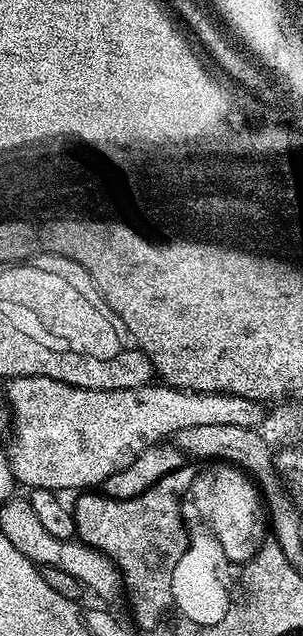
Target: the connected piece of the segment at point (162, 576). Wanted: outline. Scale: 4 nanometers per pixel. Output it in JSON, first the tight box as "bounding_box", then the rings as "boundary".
{"bounding_box":[73,467,193,593],"boundary":[[[179,467],[175,471],[170,471],[165,477],[161,477],[161,481],[154,483],[145,493],[141,493],[132,499],[114,499],[102,493],[80,494],[78,496],[80,499],[73,503],[75,534],[78,542],[102,551],[104,555],[109,556],[111,559],[117,557],[117,555],[127,557],[129,567],[133,567],[137,563],[141,573],[145,577],[149,577],[149,587],[153,589],[151,593],[163,593],[163,591],[173,593],[171,568],[174,566],[175,560],[179,558],[181,549],[178,546],[172,546],[171,543],[167,543],[167,531],[163,530],[161,537],[155,535],[155,527],[171,527],[171,531],[175,531],[175,523],[167,523],[167,519],[163,519],[163,517],[168,515],[177,517],[180,515],[181,500],[190,492],[193,481],[191,471],[182,471]]]}

